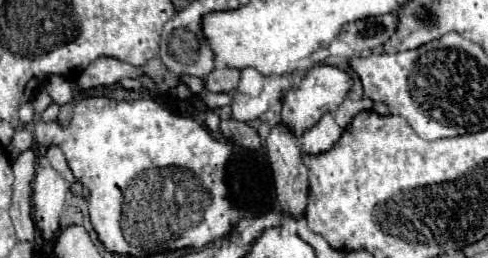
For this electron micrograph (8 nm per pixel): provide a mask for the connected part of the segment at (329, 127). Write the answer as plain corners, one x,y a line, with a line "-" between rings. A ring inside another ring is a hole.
327,113
327,115
321,117
321,121
315,127
311,127
309,131
305,131
299,137
301,151
309,153
309,155
325,153
325,151
329,151
339,141
341,133
343,133
343,129
335,123
333,115

